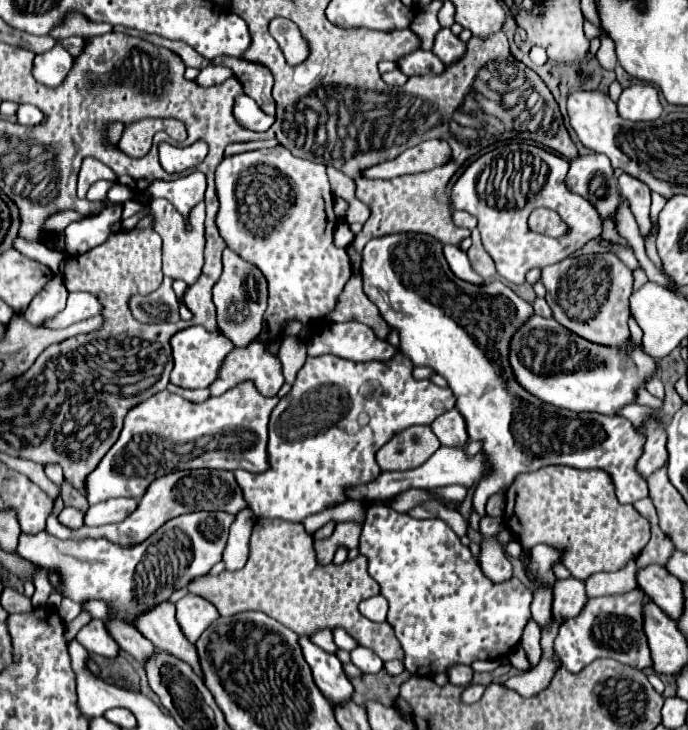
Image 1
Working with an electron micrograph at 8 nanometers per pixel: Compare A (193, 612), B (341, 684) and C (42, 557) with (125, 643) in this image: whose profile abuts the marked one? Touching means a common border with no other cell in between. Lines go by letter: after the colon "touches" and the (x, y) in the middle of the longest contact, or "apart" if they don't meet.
A: apart
B: apart
C: touches (119, 618)

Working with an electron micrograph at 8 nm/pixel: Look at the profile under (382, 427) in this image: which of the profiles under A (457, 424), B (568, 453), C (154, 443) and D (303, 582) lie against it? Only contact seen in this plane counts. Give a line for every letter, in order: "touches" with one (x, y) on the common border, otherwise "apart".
A: touches (441, 414)
B: touches (407, 356)
C: touches (268, 447)
D: touches (286, 520)

